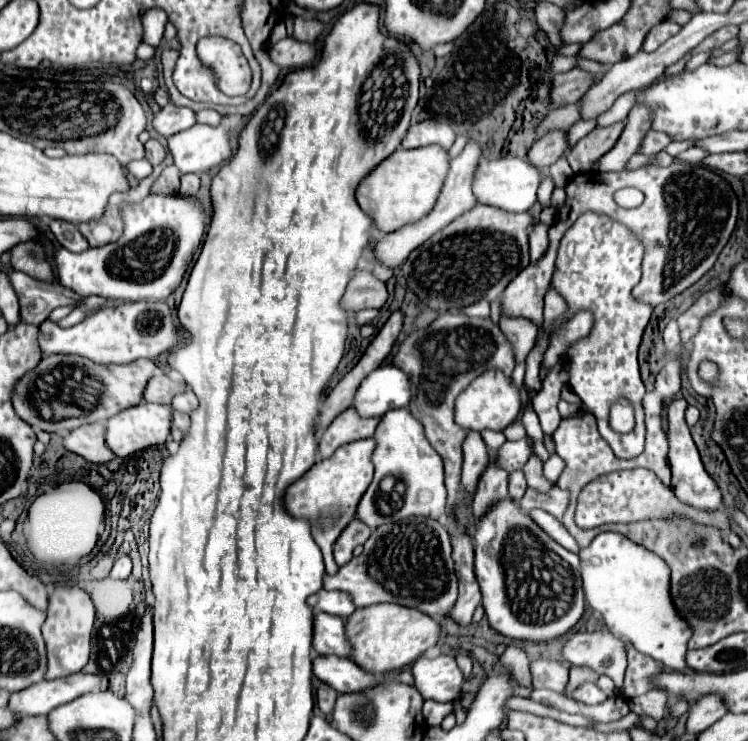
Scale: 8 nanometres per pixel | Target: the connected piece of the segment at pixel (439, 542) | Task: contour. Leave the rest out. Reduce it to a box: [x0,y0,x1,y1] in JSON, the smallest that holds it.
[324,516,458,616]

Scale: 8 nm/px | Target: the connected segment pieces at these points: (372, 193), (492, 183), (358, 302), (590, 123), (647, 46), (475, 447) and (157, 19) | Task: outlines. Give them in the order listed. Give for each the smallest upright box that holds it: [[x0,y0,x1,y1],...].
[[356,144,450,234],[474,156,546,212],[342,270,388,310],[570,118,596,146],[642,20,680,52],[462,430,488,494],[142,10,166,48]]

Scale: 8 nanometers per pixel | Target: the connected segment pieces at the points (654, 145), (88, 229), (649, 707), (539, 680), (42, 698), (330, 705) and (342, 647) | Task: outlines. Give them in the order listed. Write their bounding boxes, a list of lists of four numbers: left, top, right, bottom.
[[640,130,672,154],[78,194,124,246],[630,690,668,720],[530,660,568,692],[10,674,100,716],[318,688,338,716],[314,612,352,658]]

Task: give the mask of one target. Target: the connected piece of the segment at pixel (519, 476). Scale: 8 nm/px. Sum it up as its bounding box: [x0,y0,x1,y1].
[508,470,526,502]

